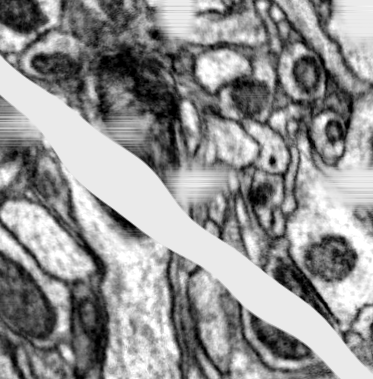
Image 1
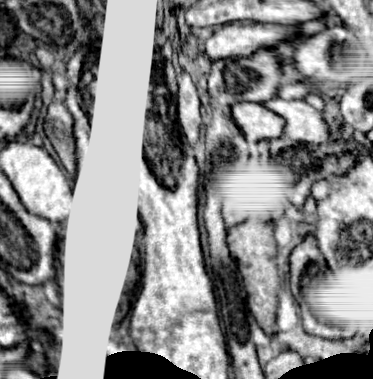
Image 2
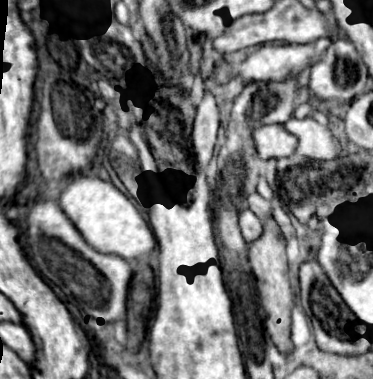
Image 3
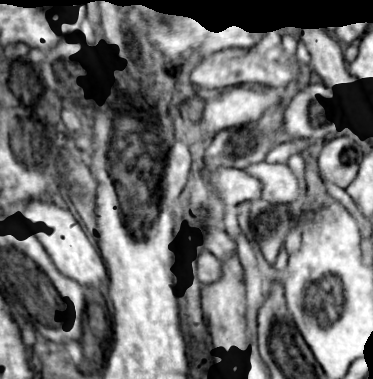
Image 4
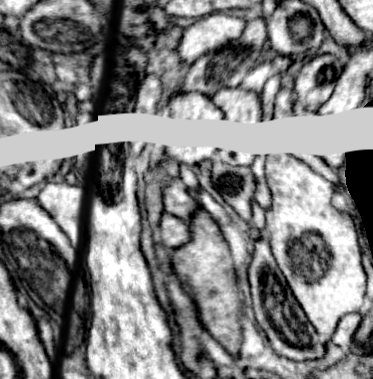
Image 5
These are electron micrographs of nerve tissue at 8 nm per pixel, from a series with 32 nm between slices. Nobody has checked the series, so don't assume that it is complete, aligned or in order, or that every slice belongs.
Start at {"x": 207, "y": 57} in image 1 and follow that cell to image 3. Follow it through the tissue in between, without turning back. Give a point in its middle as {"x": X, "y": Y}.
{"x": 273, "y": 62}

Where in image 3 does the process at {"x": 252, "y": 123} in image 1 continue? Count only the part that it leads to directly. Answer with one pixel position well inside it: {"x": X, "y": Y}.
{"x": 315, "y": 142}

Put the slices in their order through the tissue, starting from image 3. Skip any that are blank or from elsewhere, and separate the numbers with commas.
3, 2, 4, 5, 1

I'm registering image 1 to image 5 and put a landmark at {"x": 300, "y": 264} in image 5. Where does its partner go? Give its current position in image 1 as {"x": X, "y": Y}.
{"x": 320, "y": 266}

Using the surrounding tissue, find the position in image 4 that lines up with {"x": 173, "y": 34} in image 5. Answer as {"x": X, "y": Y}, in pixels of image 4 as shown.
{"x": 194, "y": 104}

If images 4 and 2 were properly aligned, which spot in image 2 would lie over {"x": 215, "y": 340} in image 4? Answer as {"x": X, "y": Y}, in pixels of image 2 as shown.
{"x": 245, "y": 279}

